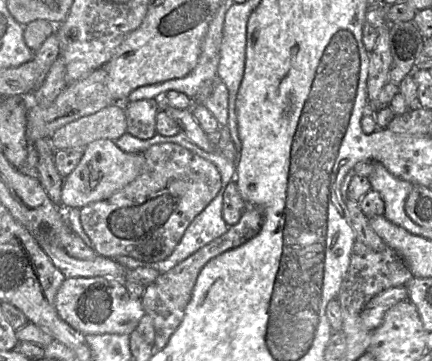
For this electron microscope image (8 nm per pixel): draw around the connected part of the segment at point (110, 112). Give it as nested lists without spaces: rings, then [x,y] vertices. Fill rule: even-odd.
[[[111,103],[57,129],[51,137],[56,150],[85,148],[98,139],[115,141],[127,132],[124,103]]]

